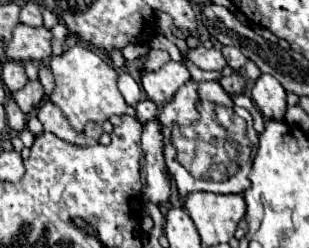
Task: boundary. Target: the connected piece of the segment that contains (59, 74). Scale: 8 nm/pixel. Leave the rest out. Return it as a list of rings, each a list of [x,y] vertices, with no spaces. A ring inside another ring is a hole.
[[[76,45],[64,51],[60,57],[52,57],[50,71],[56,81],[50,101],[56,107],[60,107],[62,115],[68,119],[72,129],[76,129],[78,133],[84,133],[84,125],[88,121],[102,123],[110,119],[112,115],[132,115],[132,117],[136,115],[134,107],[126,105],[122,93],[116,87],[118,73],[90,49]]]

